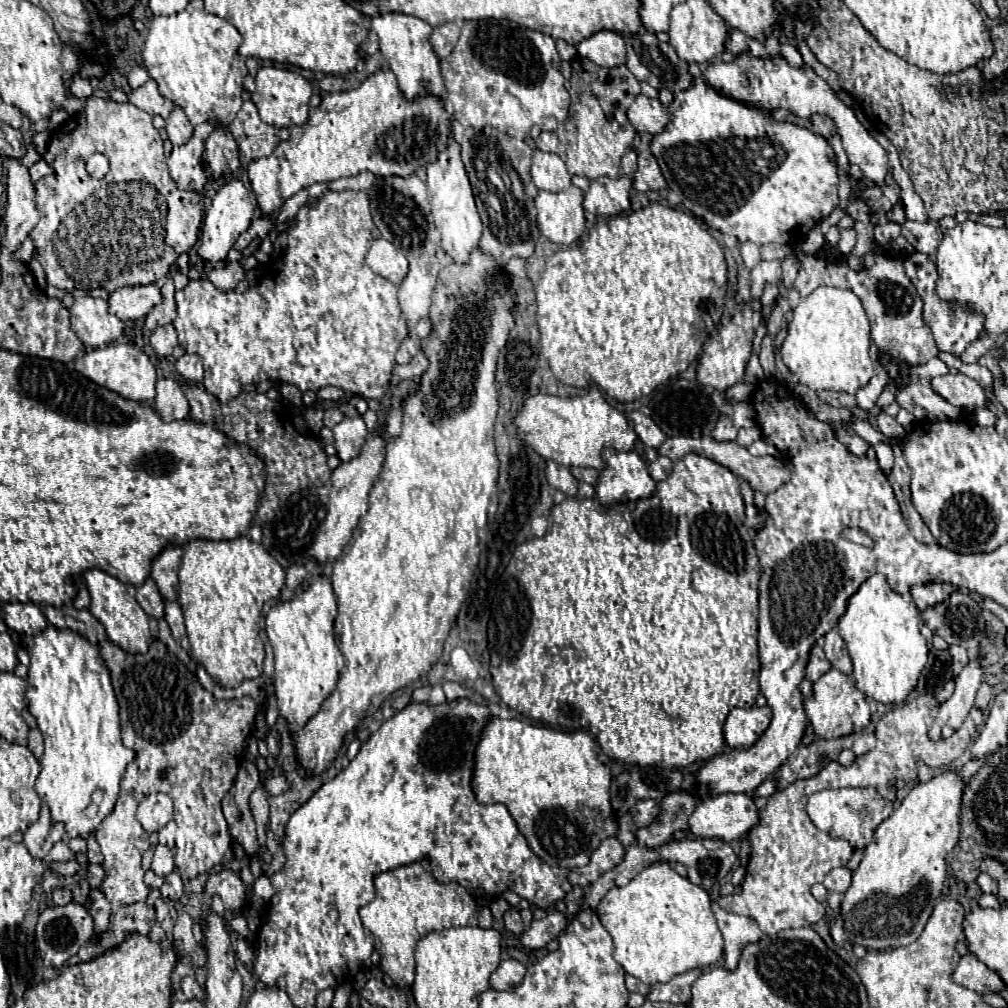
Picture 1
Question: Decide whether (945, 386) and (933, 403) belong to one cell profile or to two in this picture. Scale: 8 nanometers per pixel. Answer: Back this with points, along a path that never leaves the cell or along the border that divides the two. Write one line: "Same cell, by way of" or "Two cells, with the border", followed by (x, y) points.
Two cells, with the border (929, 382), (935, 393), (943, 396), (950, 404), (959, 406), (965, 411)

